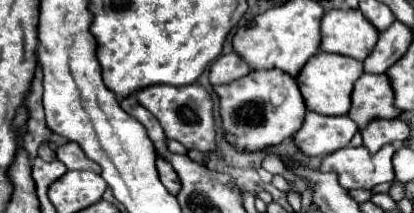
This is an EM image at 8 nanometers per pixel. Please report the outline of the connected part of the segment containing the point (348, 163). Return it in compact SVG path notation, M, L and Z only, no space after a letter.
M385 145L377 153L369 153L365 147L343 147L331 155L327 155L321 163L321 171L333 171L339 175L339 183L345 189L373 189L379 183L391 183L395 179L393 173L393 155L397 147L395 145Z

